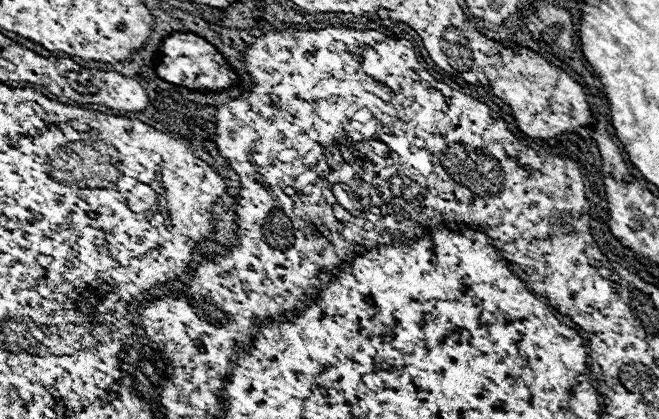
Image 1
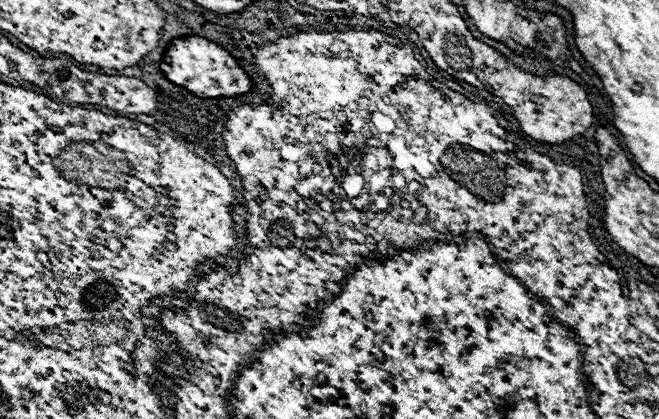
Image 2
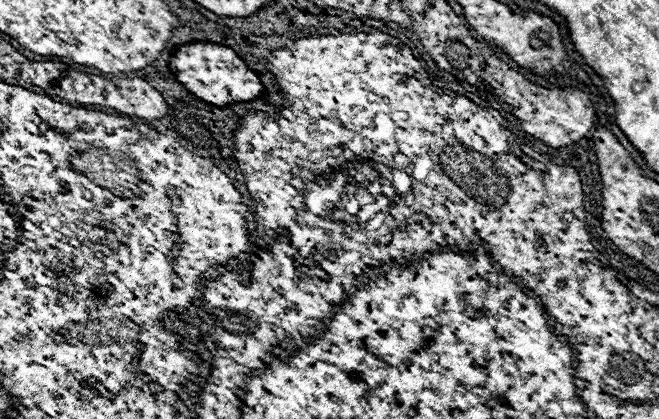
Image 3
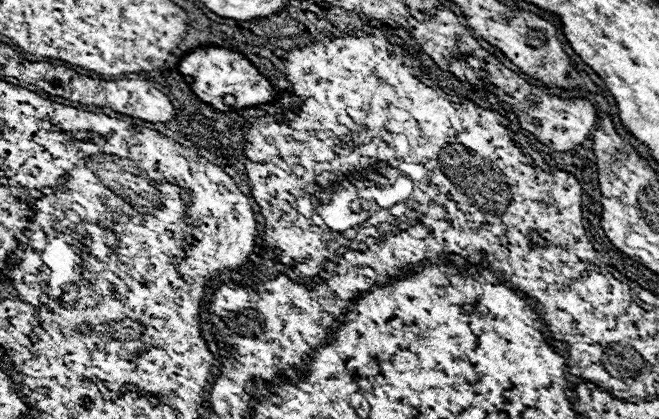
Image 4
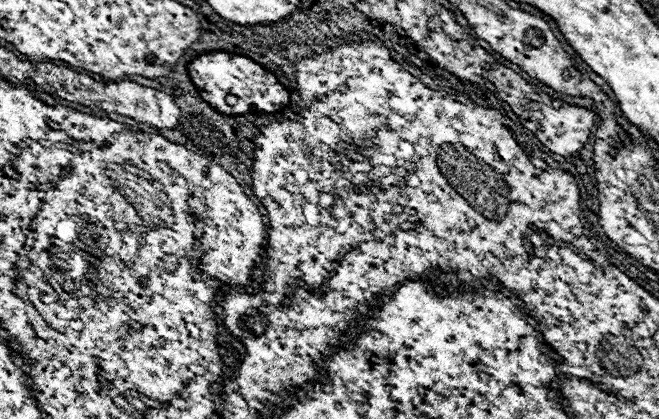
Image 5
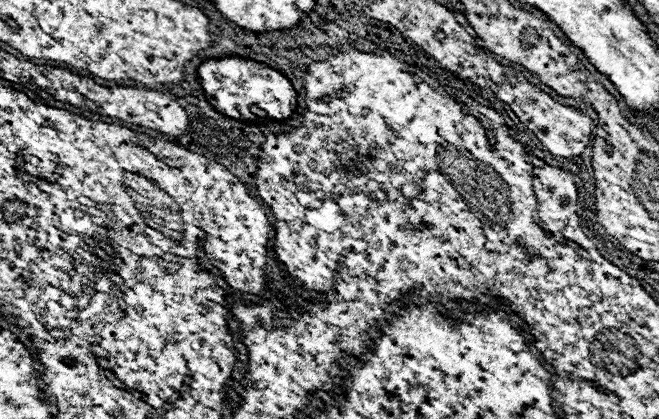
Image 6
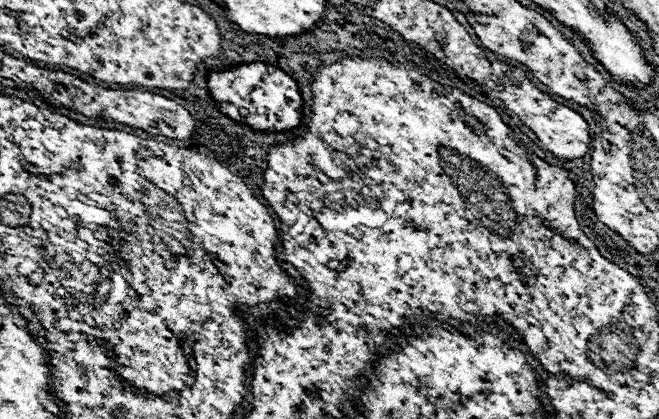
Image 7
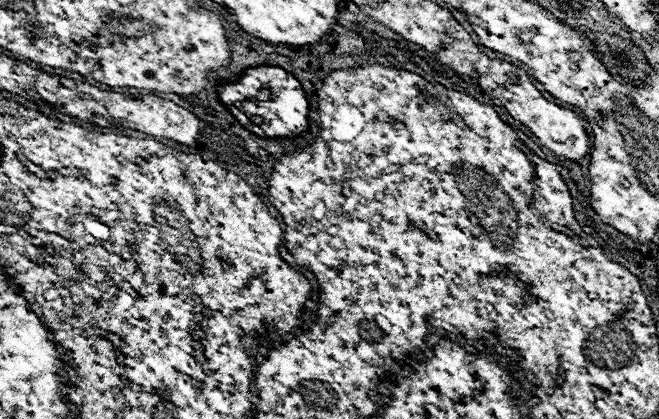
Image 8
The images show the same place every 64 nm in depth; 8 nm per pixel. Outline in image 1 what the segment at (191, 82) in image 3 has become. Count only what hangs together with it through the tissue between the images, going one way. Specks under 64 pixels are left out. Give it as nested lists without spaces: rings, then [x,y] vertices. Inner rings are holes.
[[[174,32],[164,38],[158,48],[156,62],[158,66],[154,66],[154,70],[162,80],[186,86],[190,90],[224,90],[232,84],[238,84],[238,76],[232,72],[222,54],[210,42],[192,32]]]

